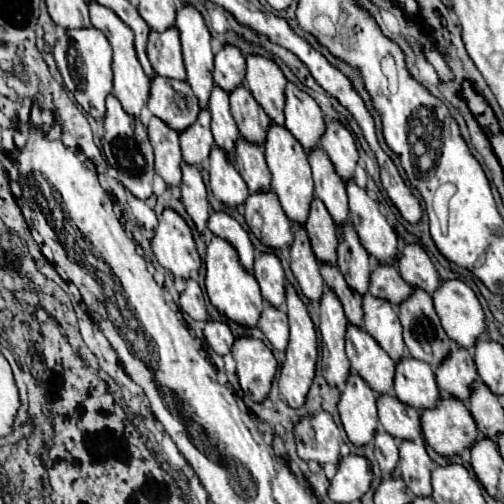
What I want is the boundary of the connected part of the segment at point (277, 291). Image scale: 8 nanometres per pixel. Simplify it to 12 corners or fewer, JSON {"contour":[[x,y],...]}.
{"contour":[[273,253],[255,259],[265,303],[283,307],[285,273]]}

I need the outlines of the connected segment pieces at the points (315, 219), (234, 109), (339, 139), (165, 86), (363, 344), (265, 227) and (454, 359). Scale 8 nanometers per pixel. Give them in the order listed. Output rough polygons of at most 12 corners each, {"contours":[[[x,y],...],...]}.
{"contours":[[[317,197],[305,229],[317,261],[337,265],[335,223]],[[245,87],[231,97],[241,137],[265,145],[271,121]],[[329,123],[321,149],[345,183],[355,177],[359,155],[353,135]],[[155,77],[149,111],[181,133],[197,121],[189,83]],[[349,325],[347,355],[377,395],[391,393],[395,361],[361,327]],[[249,195],[245,221],[271,249],[289,249],[293,229],[279,199]],[[453,347],[435,371],[443,393],[467,401],[479,379],[474,353]]]}

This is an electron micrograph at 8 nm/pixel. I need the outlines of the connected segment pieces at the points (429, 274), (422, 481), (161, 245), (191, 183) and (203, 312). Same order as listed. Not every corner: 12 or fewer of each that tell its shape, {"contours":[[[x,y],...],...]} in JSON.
{"contours":[[[405,245],[397,269],[413,289],[433,293],[439,275],[421,245]],[[415,441],[399,443],[399,473],[417,497],[431,495],[433,461]],[[171,209],[151,241],[157,261],[185,281],[201,267],[191,229]],[[183,163],[181,199],[203,237],[207,189],[197,167]],[[193,279],[179,305],[191,319],[207,321],[203,291]]]}

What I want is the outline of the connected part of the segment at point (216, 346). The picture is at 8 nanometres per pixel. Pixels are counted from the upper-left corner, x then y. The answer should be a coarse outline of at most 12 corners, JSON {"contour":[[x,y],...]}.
{"contour":[[207,321],[207,345],[217,355],[231,353],[235,337],[225,323]]}

